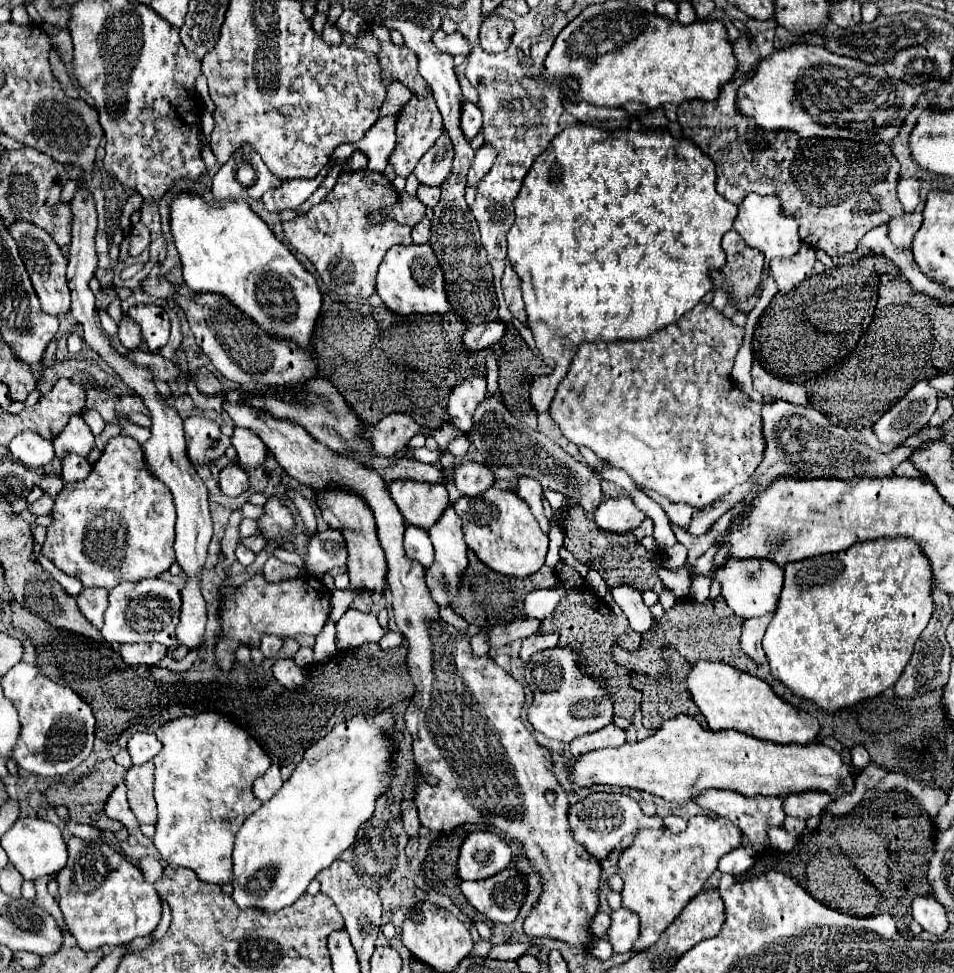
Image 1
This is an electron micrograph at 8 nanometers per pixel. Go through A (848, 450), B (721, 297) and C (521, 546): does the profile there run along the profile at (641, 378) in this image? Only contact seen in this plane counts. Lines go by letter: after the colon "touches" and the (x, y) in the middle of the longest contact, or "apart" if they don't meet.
A: touches (754, 469)
B: touches (715, 308)
C: apart

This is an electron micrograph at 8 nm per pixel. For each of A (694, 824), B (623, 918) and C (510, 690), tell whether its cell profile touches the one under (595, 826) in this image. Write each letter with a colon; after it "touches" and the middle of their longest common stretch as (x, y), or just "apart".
A: touches (648, 828)
B: apart
C: touches (576, 840)

